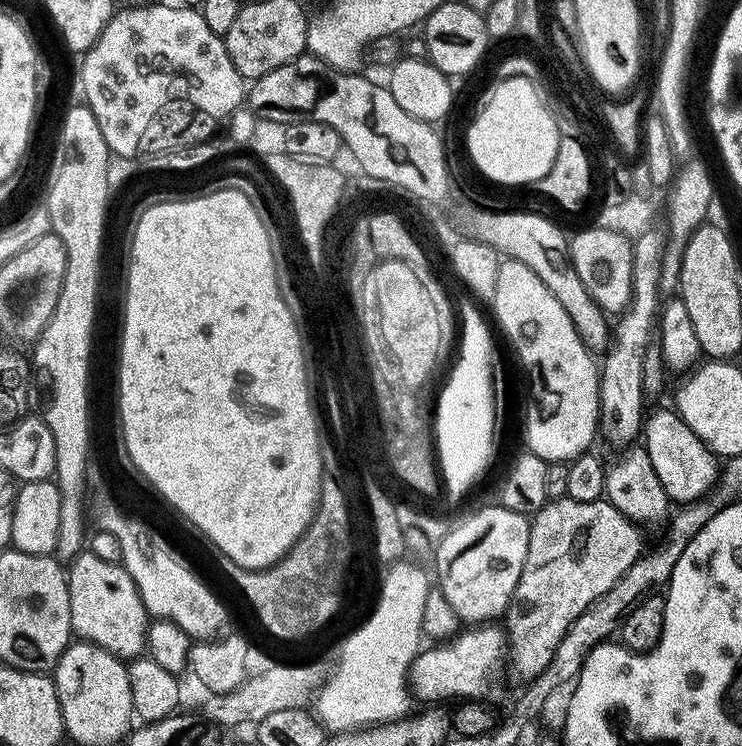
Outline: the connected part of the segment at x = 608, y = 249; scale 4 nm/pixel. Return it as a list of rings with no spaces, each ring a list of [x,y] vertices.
[[[591,226],[570,240],[574,269],[590,298],[605,314],[620,314],[631,298],[631,260],[633,241],[614,230]]]

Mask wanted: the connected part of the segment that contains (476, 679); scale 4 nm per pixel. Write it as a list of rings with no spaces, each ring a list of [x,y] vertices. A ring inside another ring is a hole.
[[[484,622],[479,626],[468,626],[459,634],[447,642],[437,643],[436,648],[421,651],[408,672],[410,691],[417,701],[440,700],[443,696],[469,696],[469,701],[483,701],[483,696],[488,696],[495,690],[496,675],[506,668],[506,657],[508,656],[508,638],[503,627],[499,623]]]

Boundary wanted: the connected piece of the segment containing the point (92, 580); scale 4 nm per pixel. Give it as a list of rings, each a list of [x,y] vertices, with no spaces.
[[[90,550],[81,551],[71,564],[72,569],[69,567],[66,573],[73,633],[79,639],[101,644],[125,662],[139,657],[148,642],[150,617],[134,578],[130,578],[123,563],[102,562],[102,558]]]

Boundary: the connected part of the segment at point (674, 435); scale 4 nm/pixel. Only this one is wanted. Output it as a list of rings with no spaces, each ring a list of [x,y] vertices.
[[[671,407],[650,412],[643,417],[642,447],[650,454],[654,474],[658,474],[658,482],[662,482],[662,490],[666,490],[669,501],[680,506],[692,504],[715,487],[721,470],[718,457]]]

